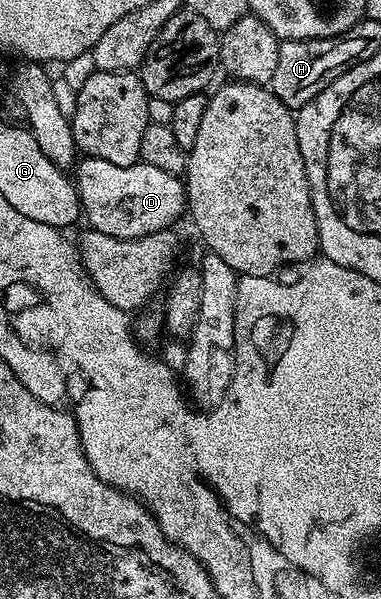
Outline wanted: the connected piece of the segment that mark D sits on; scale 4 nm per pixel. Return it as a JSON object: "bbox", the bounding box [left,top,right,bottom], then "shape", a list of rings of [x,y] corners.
{"bbox":[77,157,187,239],"shape":[[[86,157],[77,164],[77,171],[78,201],[82,204],[84,219],[90,222],[89,226],[93,230],[100,233],[108,233],[117,239],[139,239],[157,231],[167,230],[187,210],[183,180],[172,173],[164,173],[164,169],[156,169],[156,165],[148,165],[139,161],[127,167],[121,167],[112,165],[112,161]]]}

